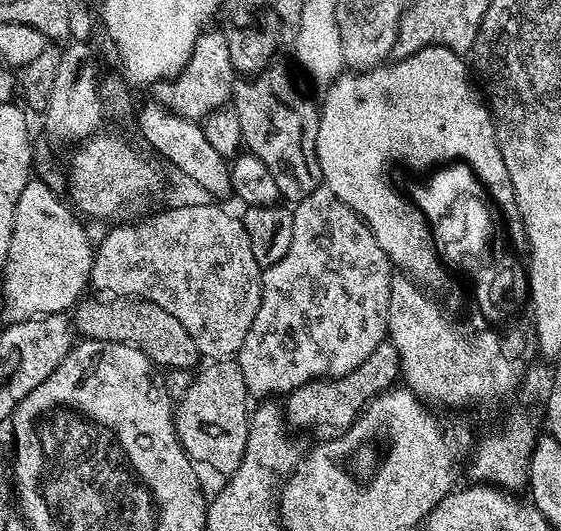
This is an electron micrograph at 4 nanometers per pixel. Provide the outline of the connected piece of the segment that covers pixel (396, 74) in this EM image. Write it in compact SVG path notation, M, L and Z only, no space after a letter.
M428 46L411 56L396 59L392 64L394 66L382 64L364 72L343 72L324 87L325 99L319 102L317 158L321 181L325 187L335 192L335 196L339 196L343 204L350 206L368 224L379 248L383 248L390 263L422 288L435 287L435 264L429 258L427 236L419 228L417 214L410 212L409 206L401 203L401 197L388 189L389 178L385 178L385 166L389 166L393 158L405 158L405 162L416 163L432 161L433 158L453 158L453 154L469 158L469 162L477 166L477 174L481 174L481 178L489 182L497 203L511 220L511 228L507 231L508 241L529 246L523 220L515 204L515 192L511 188L511 180L499 152L493 116L482 95L478 91L477 95L469 83L470 71L467 69L466 59L442 46Z

